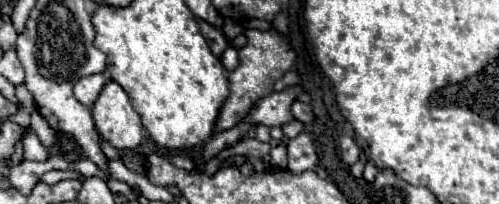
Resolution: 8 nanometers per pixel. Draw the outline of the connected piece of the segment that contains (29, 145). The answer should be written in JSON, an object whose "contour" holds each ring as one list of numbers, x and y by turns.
{"contour":[[26,127,22,143,24,143,24,159,30,159,30,161,46,161,48,159,48,149,40,143,40,139,32,127]]}

